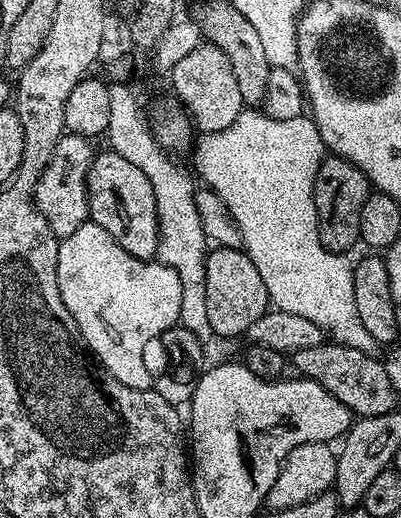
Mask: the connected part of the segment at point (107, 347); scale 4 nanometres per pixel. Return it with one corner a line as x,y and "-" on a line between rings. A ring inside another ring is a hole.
87,221
71,236
60,239
59,264
57,265
57,279
59,292
63,296
63,304
67,304
67,312
75,320
79,332
83,336
90,354
101,363
101,367
119,384
127,384
127,388
151,390
155,386
154,371
149,371
145,363
145,349
149,341
160,339
164,330
178,325
181,313
179,300
183,300
183,288
179,284
179,276
175,276
173,269
160,260
146,260
131,256
119,245
103,228

